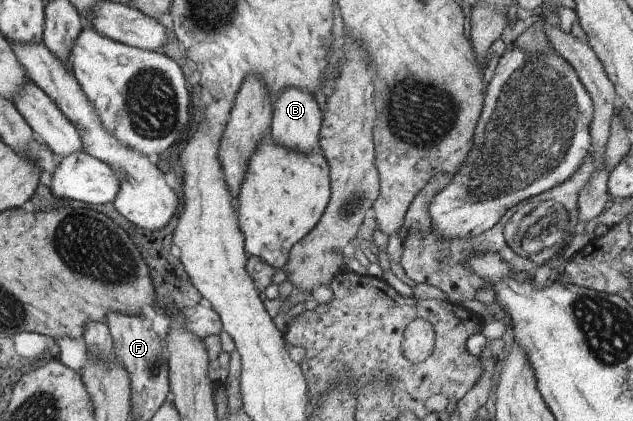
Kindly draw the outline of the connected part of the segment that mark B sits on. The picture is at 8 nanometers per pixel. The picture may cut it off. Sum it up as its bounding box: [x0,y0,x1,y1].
[270,87,322,153]

